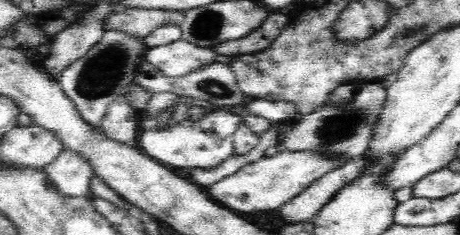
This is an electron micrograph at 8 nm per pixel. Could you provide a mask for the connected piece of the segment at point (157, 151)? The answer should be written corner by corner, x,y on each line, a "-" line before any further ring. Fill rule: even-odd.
214,110
206,112
200,121
180,121
164,130
142,131
139,135
139,146
144,154
156,161
170,166
174,170
184,171
200,168
204,170
220,166
235,152
234,134
242,126
241,116
231,110

